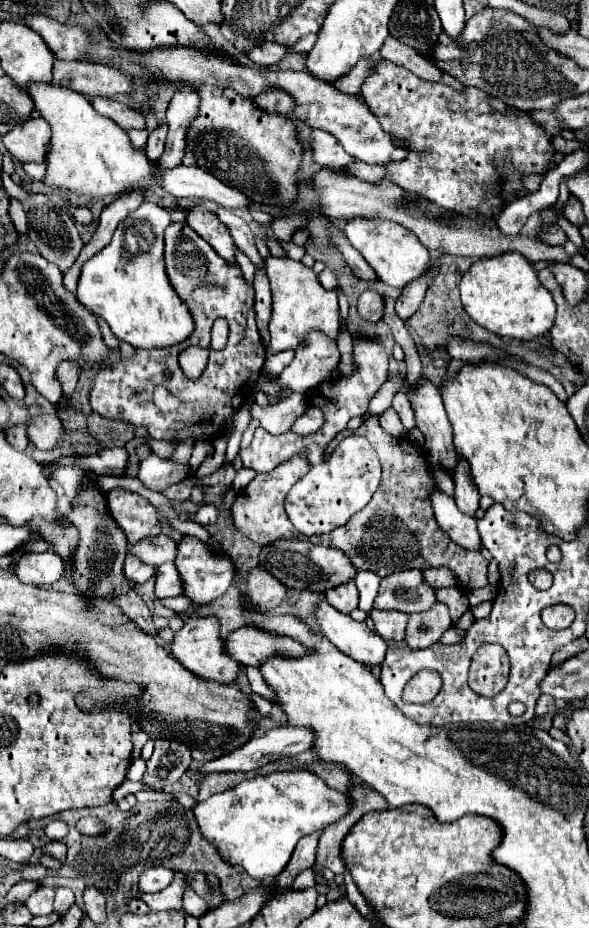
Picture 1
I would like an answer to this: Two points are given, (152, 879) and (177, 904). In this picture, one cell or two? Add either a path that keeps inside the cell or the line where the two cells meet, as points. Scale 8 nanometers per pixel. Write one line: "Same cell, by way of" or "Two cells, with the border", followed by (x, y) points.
Two cells, with the border (140, 893), (157, 893), (161, 890), (164, 890), (168, 885), (171, 885), (171, 882), (174, 878), (174, 873)

